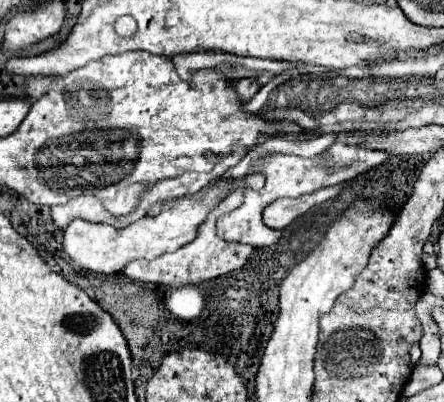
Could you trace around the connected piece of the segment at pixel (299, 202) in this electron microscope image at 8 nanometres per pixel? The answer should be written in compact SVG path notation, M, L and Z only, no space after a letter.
M351 181L339 183L335 187L325 187L325 189L319 189L317 193L311 193L311 195L305 195L305 197L297 197L297 199L277 199L277 201L269 203L269 207L263 209L263 223L267 227L273 227L273 229L285 229L297 217L307 213L311 207L321 205L323 201L327 201L331 197L337 197L339 191L345 189L349 183Z

